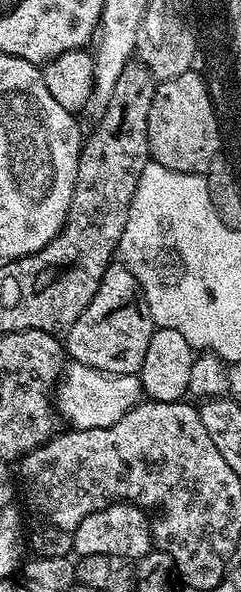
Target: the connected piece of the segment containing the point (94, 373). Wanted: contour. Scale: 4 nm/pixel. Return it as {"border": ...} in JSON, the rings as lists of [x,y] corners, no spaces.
{"border":[[[71,362],[55,388],[55,408],[59,416],[75,430],[108,428],[120,421],[144,397],[138,375],[106,373],[83,363]]]}

